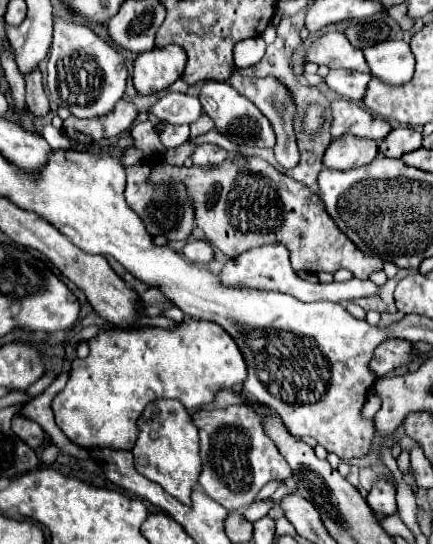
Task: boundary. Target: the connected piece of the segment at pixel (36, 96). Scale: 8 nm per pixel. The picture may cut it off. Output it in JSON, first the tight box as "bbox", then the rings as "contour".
{"bbox":[25,68,49,114],"contour":[[[35,68],[31,70],[27,76],[25,76],[25,82],[27,82],[27,96],[25,96],[25,102],[29,106],[29,110],[33,114],[47,114],[49,112],[49,100],[43,92],[43,80],[41,80],[41,70]]]}

